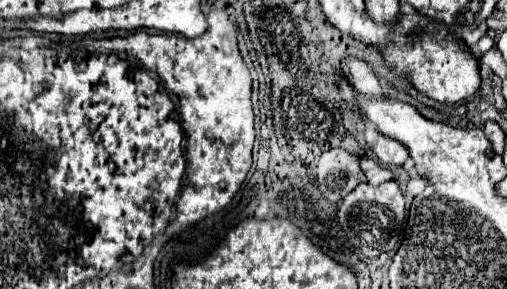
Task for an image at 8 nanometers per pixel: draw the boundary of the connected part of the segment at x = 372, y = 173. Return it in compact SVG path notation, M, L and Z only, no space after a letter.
M361 157L361 171L365 173L365 177L371 185L379 185L379 183L393 179L393 173L389 169L381 167L379 163L375 163L373 159L367 159L367 157Z

